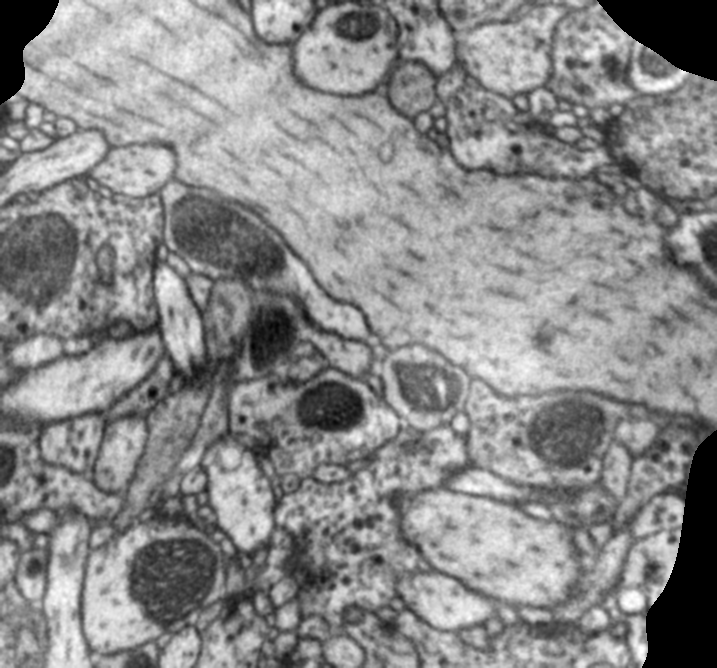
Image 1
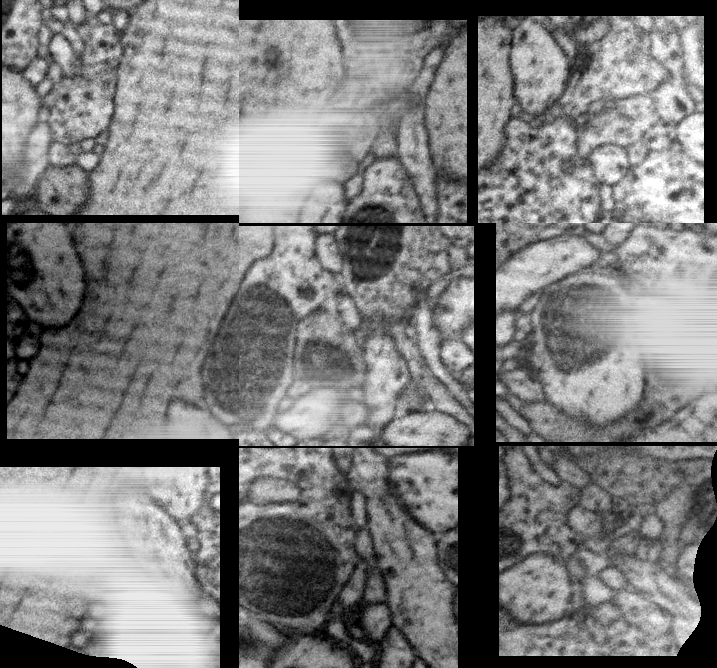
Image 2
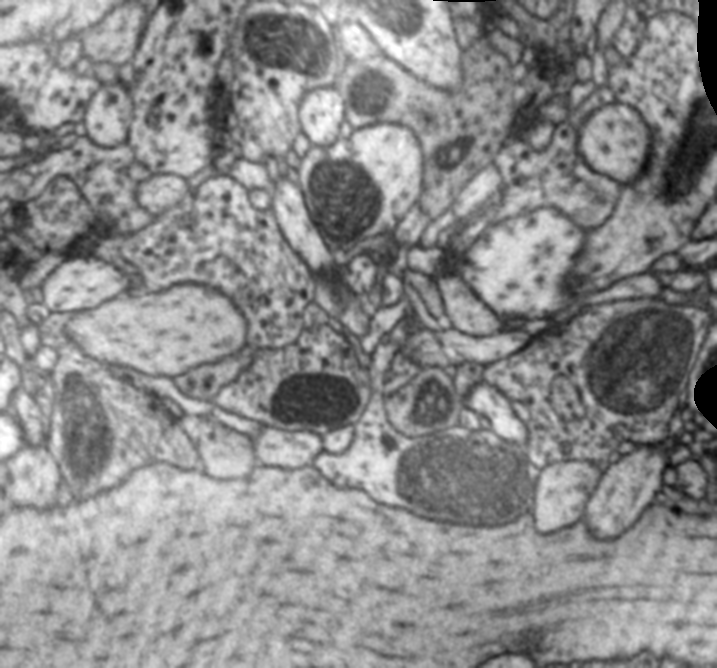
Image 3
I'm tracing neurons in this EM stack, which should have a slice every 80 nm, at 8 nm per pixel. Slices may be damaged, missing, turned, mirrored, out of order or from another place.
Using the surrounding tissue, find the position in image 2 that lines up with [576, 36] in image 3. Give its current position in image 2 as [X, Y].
[653, 580]

